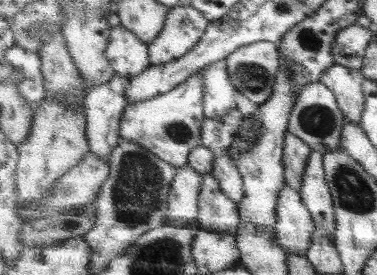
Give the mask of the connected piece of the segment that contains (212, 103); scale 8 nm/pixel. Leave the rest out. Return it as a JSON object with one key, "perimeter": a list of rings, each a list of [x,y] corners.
{"perimeter":[[[227,60],[212,63],[206,68],[206,94],[203,99],[206,119],[225,118],[239,105],[238,88],[231,85],[231,80]]]}

